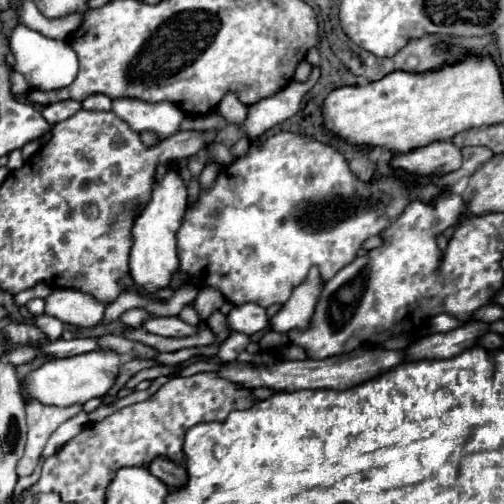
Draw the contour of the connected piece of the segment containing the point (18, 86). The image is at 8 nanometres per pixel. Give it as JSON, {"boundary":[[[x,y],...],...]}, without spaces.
{"boundary":[[[12,70],[10,82],[12,82],[12,94],[14,94],[14,96],[22,96],[22,94],[26,94],[28,88],[30,88],[28,82],[26,82],[26,78],[24,78],[20,72],[16,72],[16,70]]]}

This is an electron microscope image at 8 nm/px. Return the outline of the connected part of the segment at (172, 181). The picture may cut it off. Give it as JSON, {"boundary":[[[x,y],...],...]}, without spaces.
{"boundary":[[[170,168],[164,178],[156,178],[152,184],[152,196],[140,210],[132,226],[132,246],[130,246],[130,272],[134,280],[146,290],[156,292],[168,288],[172,274],[178,268],[178,252],[176,252],[176,230],[182,224],[186,210],[186,184],[180,174]]]}

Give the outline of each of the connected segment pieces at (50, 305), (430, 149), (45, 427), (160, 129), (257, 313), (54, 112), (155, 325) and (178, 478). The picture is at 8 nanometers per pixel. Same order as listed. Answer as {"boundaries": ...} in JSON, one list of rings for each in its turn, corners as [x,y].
{"boundaries":[[[[74,288],[54,290],[46,298],[46,314],[52,314],[66,324],[74,324],[82,328],[98,326],[104,308],[106,304],[96,300],[90,292],[82,292]]],[[[432,142],[428,146],[414,148],[406,154],[396,154],[392,158],[394,168],[416,174],[446,174],[458,170],[462,164],[460,148],[452,142]]],[[[38,400],[26,402],[26,422],[28,422],[28,444],[24,450],[24,456],[20,458],[20,464],[16,464],[18,476],[28,476],[40,462],[40,454],[52,436],[52,432],[72,416],[82,412],[80,404],[72,404],[68,408],[56,408],[40,404]]],[[[120,98],[112,102],[112,112],[120,116],[132,130],[152,130],[162,138],[168,138],[178,132],[182,122],[182,110],[172,102],[148,104],[136,98]]],[[[244,304],[232,308],[232,312],[228,314],[228,324],[234,332],[256,334],[268,326],[268,314],[266,308],[258,304]]],[[[64,100],[64,102],[56,102],[56,104],[46,106],[42,110],[42,114],[44,114],[44,118],[50,124],[56,124],[56,122],[62,122],[62,120],[74,116],[80,108],[82,108],[82,102],[78,102],[78,100]]],[[[170,316],[170,318],[150,318],[142,324],[144,330],[158,334],[158,336],[170,336],[170,338],[184,338],[190,336],[194,332],[198,332],[198,326],[190,326],[186,322],[182,322],[178,316]]],[[[158,458],[156,462],[150,464],[148,468],[156,478],[160,478],[164,484],[168,484],[172,490],[182,488],[188,482],[188,474],[182,466],[166,460],[166,458]]]]}

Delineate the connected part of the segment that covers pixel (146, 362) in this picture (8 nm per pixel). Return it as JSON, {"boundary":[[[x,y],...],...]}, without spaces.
{"boundary":[[[134,358],[133,360],[123,364],[120,367],[118,378],[114,386],[108,391],[108,395],[115,397],[118,391],[124,387],[128,380],[138,373],[139,371],[147,368],[157,366],[158,364],[152,359],[139,359]]]}

